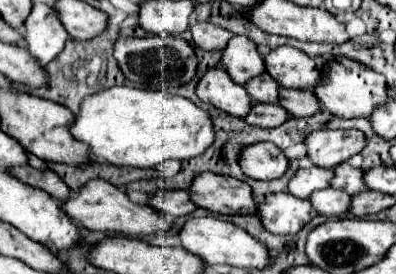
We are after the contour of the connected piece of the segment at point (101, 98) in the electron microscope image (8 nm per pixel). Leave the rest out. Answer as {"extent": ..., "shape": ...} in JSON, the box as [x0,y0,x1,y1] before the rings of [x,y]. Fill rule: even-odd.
{"extent":[70,87,214,169],"shape":[[[110,87],[88,95],[70,125],[70,133],[90,147],[90,159],[140,169],[158,167],[168,159],[184,161],[202,155],[214,139],[210,115],[190,99],[136,87]]]}

